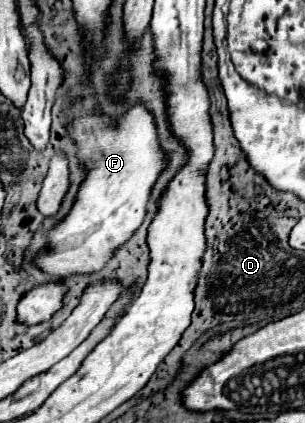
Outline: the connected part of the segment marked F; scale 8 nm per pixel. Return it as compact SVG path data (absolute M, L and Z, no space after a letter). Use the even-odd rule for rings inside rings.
M80 81L78 85L74 85L66 97L68 97L68 103L64 105L62 113L68 119L66 129L78 145L78 159L80 159L80 167L84 169L84 181L78 189L72 209L58 225L54 225L46 233L46 245L34 257L34 265L42 273L58 275L58 277L98 273L106 267L108 261L114 259L116 251L124 243L128 243L132 239L132 235L142 227L144 217L146 217L146 207L152 199L152 187L170 163L170 159L162 151L160 139L156 133L154 113L146 105L142 105L142 103L130 105L130 109L118 117L104 115L102 111L98 111L96 91L92 87L92 83L88 83L88 81ZM98 225L102 225L102 231L96 235Z

